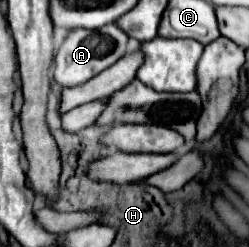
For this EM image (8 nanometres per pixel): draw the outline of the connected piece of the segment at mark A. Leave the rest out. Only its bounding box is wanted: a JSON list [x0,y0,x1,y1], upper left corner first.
[54,24,128,86]

